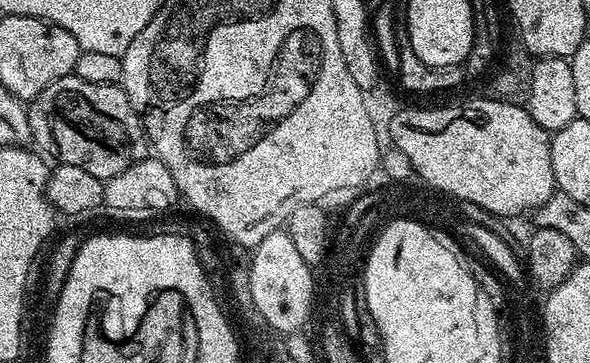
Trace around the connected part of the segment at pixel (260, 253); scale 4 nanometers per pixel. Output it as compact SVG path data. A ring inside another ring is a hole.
M281 229L262 237L262 241L251 252L252 263L248 267L250 293L253 294L253 305L257 315L265 318L269 328L279 333L282 329L282 309L292 311L292 323L301 324L308 308L309 283L308 272L304 269L294 241L290 241L287 230Z

